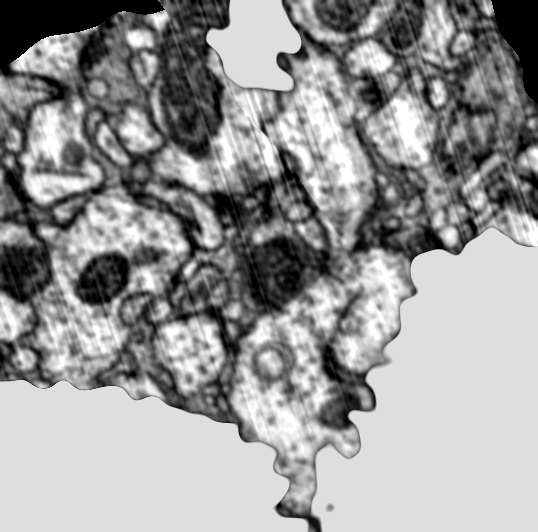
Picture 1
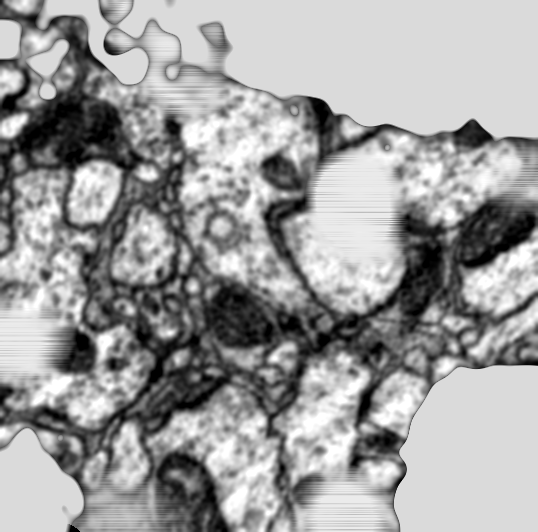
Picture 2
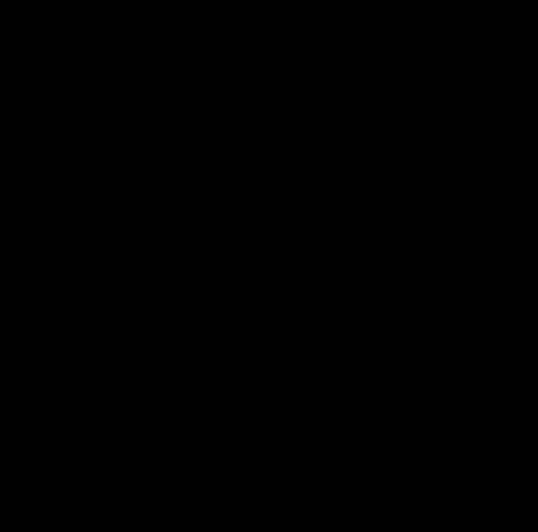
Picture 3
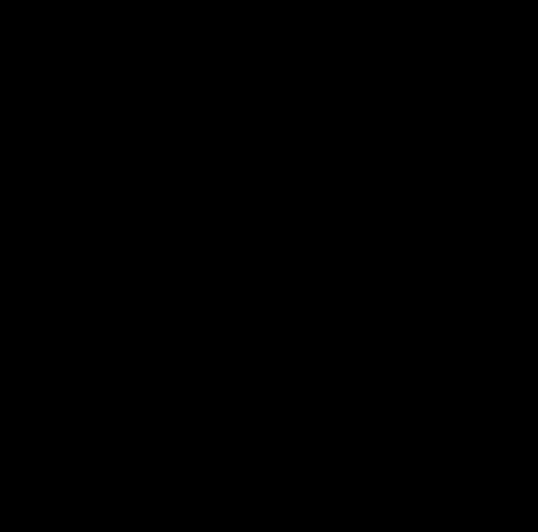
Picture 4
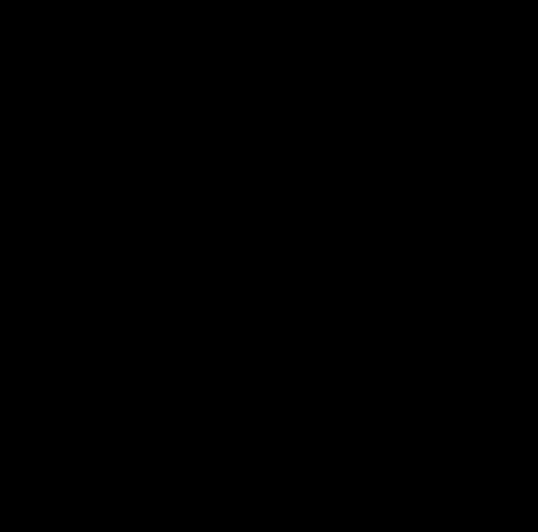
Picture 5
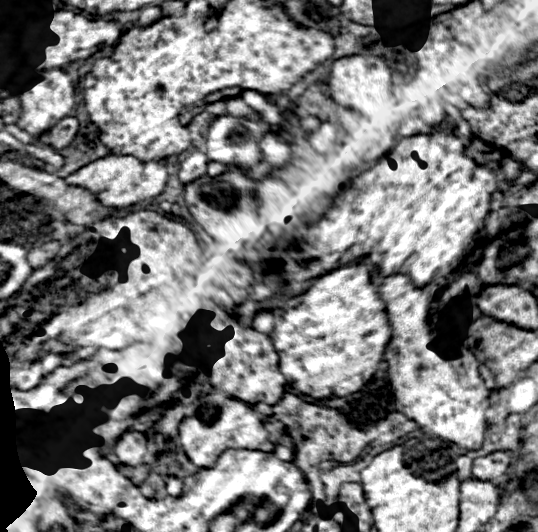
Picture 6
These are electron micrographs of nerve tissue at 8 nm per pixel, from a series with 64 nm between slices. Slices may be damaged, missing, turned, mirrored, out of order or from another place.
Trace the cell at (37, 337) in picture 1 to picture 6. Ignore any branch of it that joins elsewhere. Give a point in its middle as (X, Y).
(135, 96)

